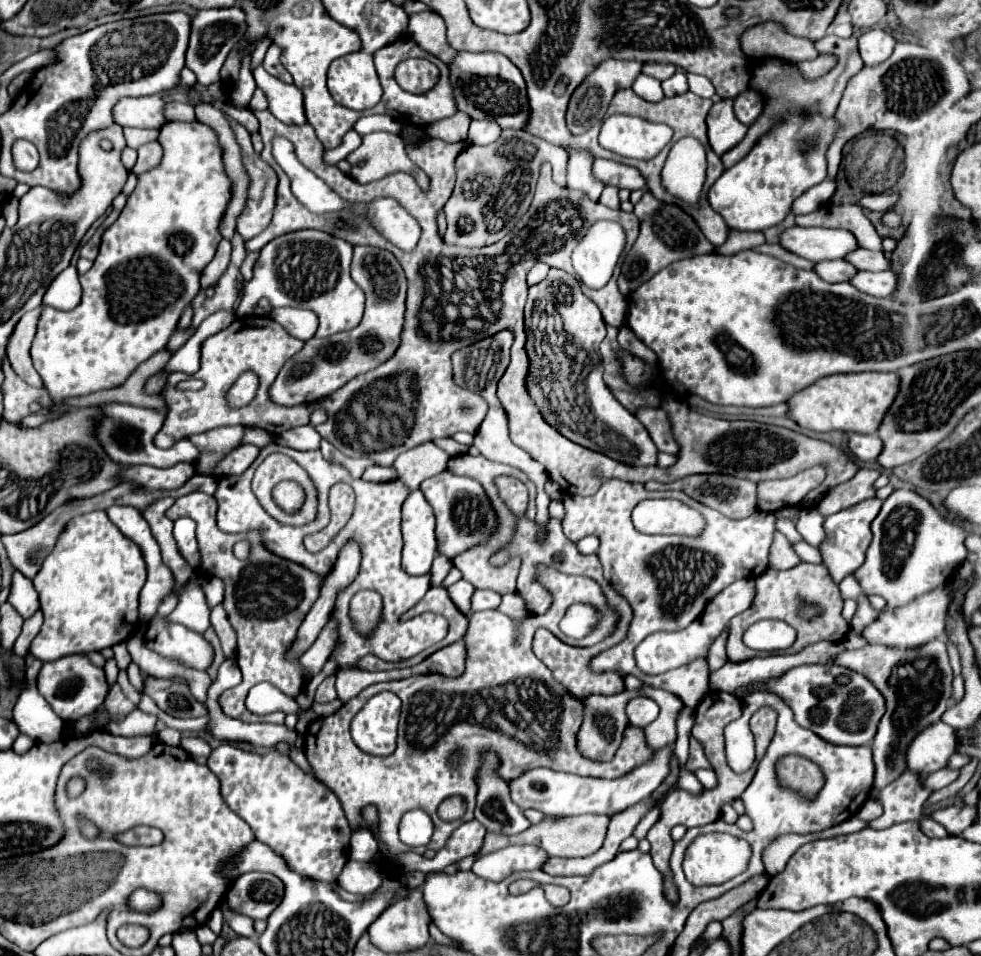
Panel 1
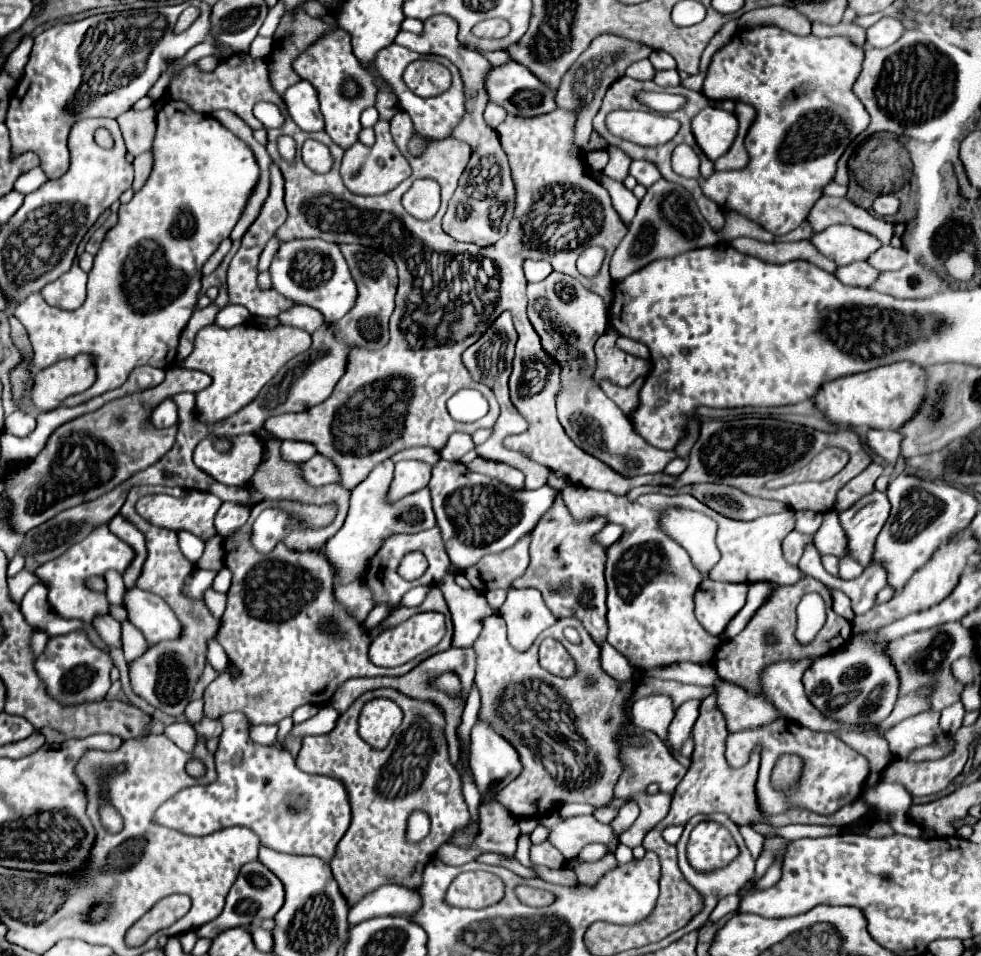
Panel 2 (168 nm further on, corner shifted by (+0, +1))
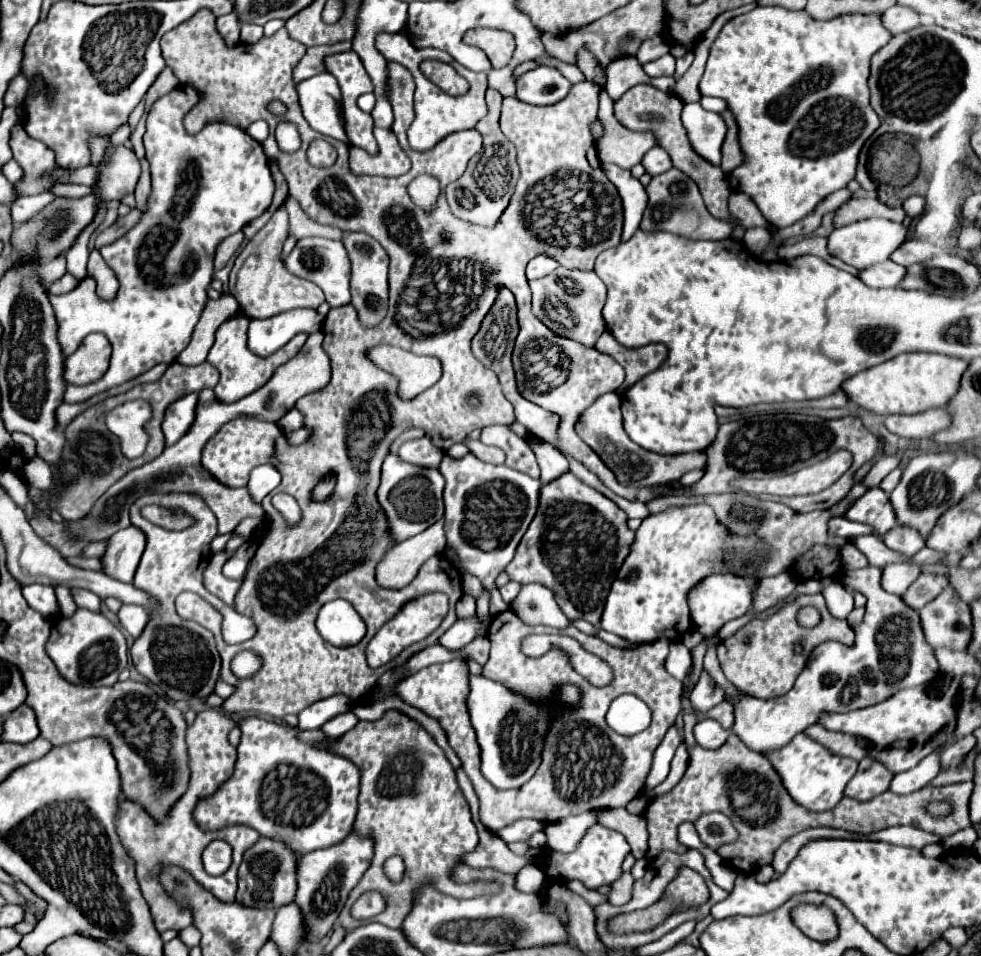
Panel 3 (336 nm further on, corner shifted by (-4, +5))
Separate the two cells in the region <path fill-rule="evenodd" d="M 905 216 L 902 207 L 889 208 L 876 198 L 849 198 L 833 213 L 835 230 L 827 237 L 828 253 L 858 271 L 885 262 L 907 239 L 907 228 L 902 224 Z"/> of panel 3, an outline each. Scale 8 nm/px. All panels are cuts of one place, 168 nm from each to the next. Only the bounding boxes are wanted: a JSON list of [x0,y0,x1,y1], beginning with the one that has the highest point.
[[832,198,905,228],[827,218,907,271]]

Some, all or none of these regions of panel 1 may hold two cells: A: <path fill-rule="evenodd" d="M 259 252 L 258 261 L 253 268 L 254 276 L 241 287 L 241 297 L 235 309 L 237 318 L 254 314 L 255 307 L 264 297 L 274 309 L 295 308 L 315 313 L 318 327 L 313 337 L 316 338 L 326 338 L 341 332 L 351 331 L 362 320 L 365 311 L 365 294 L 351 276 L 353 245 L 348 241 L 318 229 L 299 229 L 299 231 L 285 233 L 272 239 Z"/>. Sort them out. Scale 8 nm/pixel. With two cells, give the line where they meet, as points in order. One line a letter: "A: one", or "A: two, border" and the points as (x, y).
A: one

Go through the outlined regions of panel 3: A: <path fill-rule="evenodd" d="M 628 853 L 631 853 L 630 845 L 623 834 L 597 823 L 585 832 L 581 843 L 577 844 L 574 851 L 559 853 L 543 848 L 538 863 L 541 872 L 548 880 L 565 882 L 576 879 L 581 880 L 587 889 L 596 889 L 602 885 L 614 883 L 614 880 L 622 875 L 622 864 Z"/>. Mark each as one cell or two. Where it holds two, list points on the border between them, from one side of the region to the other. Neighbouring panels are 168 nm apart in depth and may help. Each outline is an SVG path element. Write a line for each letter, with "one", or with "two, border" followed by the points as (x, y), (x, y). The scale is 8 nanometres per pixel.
A: one

